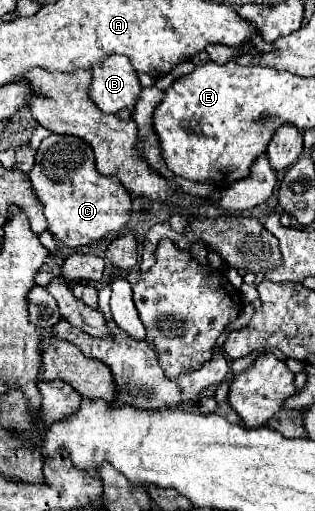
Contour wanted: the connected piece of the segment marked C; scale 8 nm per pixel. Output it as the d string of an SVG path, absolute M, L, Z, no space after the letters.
M51 133L43 139L29 179L43 205L49 233L67 247L93 245L103 237L123 231L131 219L131 195L117 179L103 177L97 171L93 149L79 137Z

